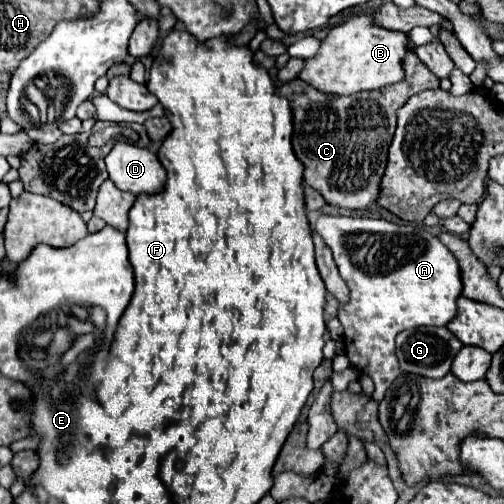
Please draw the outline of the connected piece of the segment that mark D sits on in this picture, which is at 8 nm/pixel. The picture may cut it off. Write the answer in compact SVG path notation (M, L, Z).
M117 142L105 156L111 182L133 194L159 192L165 184L165 168L149 148Z

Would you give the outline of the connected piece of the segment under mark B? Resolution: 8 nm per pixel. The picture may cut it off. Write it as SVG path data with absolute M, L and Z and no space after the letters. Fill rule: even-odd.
M359 14L329 30L319 52L313 58L305 60L299 78L321 92L349 96L361 90L375 90L387 84L401 82L405 78L403 58L407 54L409 36L405 32L393 32L375 24L371 14Z

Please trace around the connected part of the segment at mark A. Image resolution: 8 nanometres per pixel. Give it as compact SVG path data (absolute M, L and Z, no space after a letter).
M321 214L315 224L315 232L325 240L333 252L333 260L341 278L351 290L349 304L339 308L339 322L345 328L345 354L351 366L367 376L375 384L373 398L379 402L385 396L389 384L401 374L395 356L395 336L401 330L413 326L445 326L457 312L455 300L461 296L461 274L455 256L437 240L435 234L415 224L395 224L381 218L353 218L353 216L329 216Z

